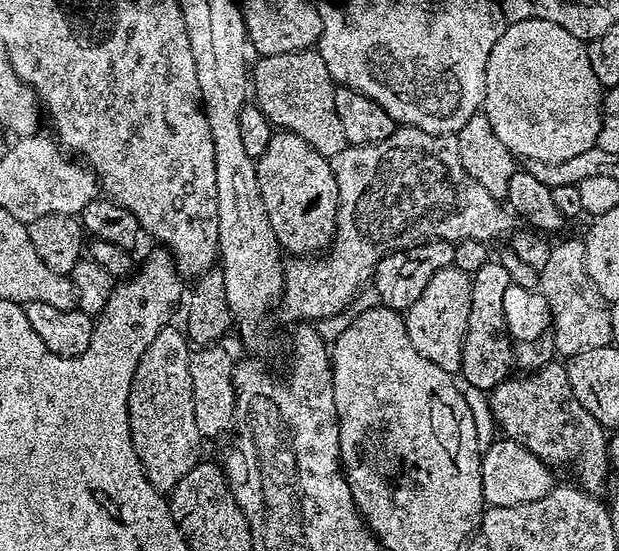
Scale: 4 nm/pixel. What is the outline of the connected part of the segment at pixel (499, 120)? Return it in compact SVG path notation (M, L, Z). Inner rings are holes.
M528 19L507 24L499 32L486 64L486 90L481 112L486 114L496 139L508 147L515 158L540 159L544 163L564 163L575 155L595 148L602 126L603 86L592 75L586 45L564 27L544 19Z

